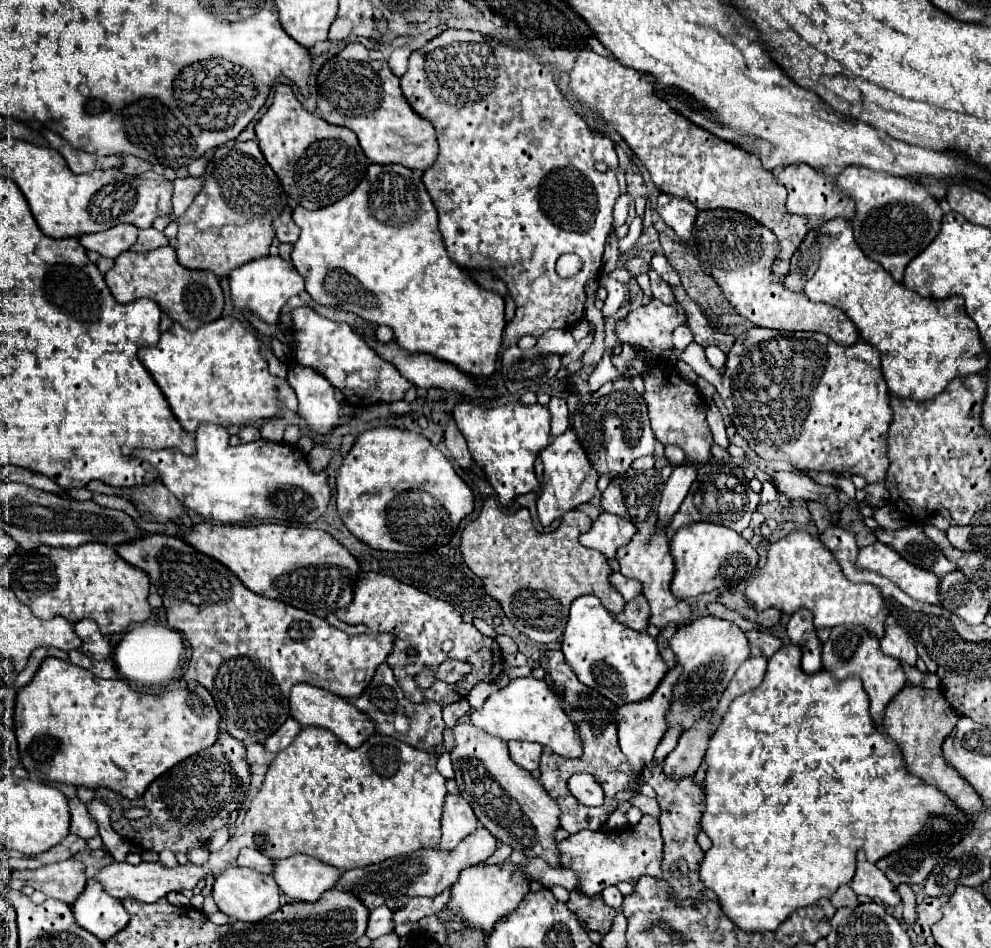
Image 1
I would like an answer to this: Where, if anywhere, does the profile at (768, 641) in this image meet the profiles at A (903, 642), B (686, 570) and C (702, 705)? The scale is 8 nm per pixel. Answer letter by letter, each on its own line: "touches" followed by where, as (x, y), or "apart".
A: apart
B: apart
C: touches (747, 643)

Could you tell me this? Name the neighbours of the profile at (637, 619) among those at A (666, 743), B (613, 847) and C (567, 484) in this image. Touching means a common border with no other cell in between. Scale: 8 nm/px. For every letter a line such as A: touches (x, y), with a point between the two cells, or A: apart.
A: apart
B: apart
C: apart

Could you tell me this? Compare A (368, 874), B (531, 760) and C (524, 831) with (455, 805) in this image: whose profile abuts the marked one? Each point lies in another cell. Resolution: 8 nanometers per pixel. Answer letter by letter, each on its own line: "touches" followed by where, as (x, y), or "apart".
A: touches (460, 842)
B: apart
C: touches (470, 807)

